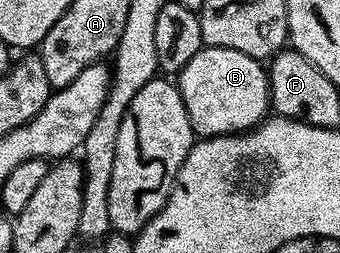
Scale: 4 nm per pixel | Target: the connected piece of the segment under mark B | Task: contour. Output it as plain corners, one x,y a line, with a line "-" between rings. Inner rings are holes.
207,46
201,48
200,52
194,54
194,58
190,58
190,62
186,62
186,66
178,73
178,87
193,133
200,138
247,132
249,128
255,128
270,112
267,67
261,61
250,58
250,54
241,54
238,50

